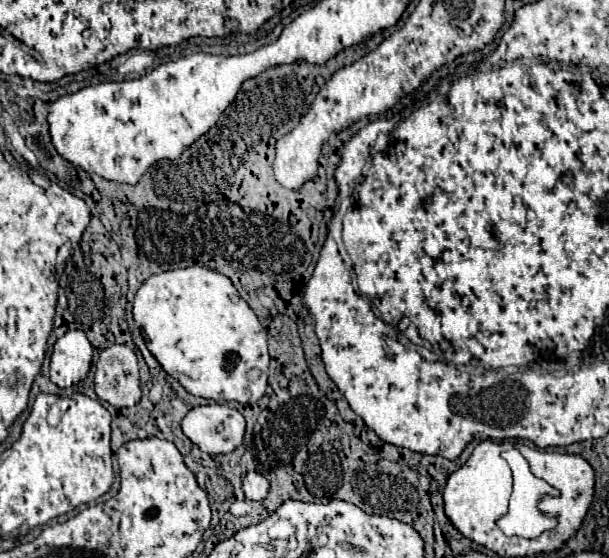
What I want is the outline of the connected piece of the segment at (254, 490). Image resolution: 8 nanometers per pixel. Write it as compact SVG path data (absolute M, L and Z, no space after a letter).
M252 471L248 473L244 479L242 479L242 491L246 493L248 499L252 501L262 501L266 495L268 495L268 481L266 477L262 477L260 473Z

